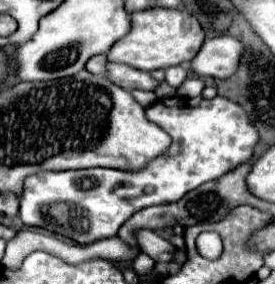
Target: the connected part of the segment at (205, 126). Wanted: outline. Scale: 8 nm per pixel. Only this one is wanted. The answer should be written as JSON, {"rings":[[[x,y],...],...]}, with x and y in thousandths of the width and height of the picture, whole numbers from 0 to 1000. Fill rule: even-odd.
{"rings":[[[796,335],[775,349],[738,349],[738,342],[578,349],[535,377],[535,412],[629,482],[629,504],[600,546],[556,560],[527,595],[484,609],[433,595],[251,595],[251,602],[142,602],[135,616],[105,616],[91,630],[84,680],[69,701],[76,778],[105,799],[156,799],[193,820],[258,835],[287,863],[324,863],[382,835],[418,835],[433,799],[498,743],[549,722],[651,708],[673,680],[702,673],[709,658],[796,630],[804,616],[847,602],[847,588],[898,574],[920,553],[920,532],[942,504],[935,447],[905,433],[905,405],[891,405],[891,384],[855,356]]]}

